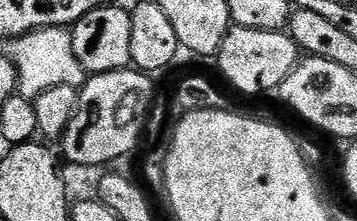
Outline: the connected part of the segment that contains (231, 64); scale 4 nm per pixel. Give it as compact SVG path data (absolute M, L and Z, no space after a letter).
M232 26L227 32L225 41L219 47L217 62L219 71L239 91L247 95L259 95L262 91L274 92L289 77L289 73L300 62L301 52L299 46L291 39L290 34L283 31L262 31L261 29L249 29L248 27Z

